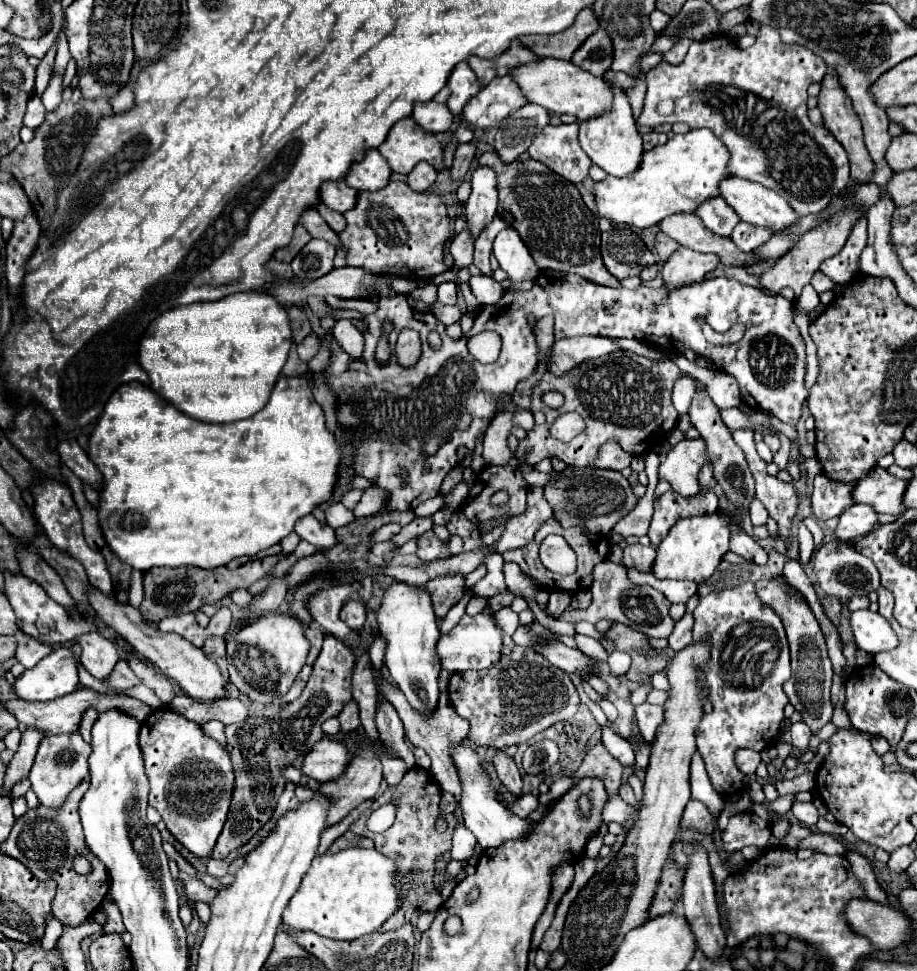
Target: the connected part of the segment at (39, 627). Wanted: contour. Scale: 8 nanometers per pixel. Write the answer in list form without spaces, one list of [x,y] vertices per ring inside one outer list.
[[[3,572],[3,578],[5,578],[5,596],[17,616],[17,626],[27,636],[31,636],[39,642],[55,644],[55,642],[71,642],[77,636],[81,636],[83,632],[95,630],[95,626],[89,620],[81,620],[81,622],[71,620],[69,614],[65,612],[65,608],[55,604],[55,600],[51,600],[47,596],[47,592],[43,592],[43,588],[39,584],[35,584],[31,578],[27,578],[23,574],[11,574],[11,572]]]

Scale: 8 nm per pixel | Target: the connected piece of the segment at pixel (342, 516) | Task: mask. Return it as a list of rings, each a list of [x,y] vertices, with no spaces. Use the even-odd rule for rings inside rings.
[[[333,502],[325,508],[325,516],[327,516],[327,524],[331,528],[339,528],[339,526],[345,526],[345,524],[351,524],[355,520],[353,512],[347,510],[341,502]]]

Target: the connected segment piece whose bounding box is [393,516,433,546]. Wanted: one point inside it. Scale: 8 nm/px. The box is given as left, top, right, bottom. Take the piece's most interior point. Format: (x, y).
(419, 525)

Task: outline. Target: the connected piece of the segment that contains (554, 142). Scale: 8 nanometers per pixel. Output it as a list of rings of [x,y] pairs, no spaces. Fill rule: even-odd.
[[[577,122],[561,126],[545,126],[529,146],[529,156],[543,162],[547,168],[567,178],[569,182],[581,182],[591,166],[591,160],[581,150],[577,140]]]

